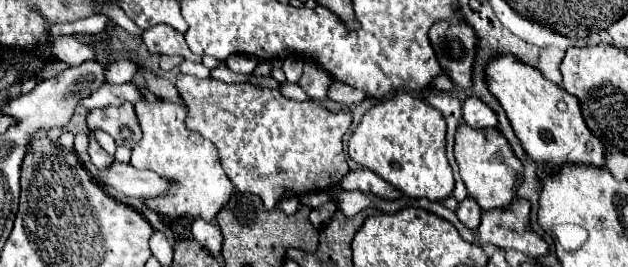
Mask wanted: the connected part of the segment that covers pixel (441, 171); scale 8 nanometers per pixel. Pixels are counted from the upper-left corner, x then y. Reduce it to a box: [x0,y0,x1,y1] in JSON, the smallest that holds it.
[348,93,454,201]

